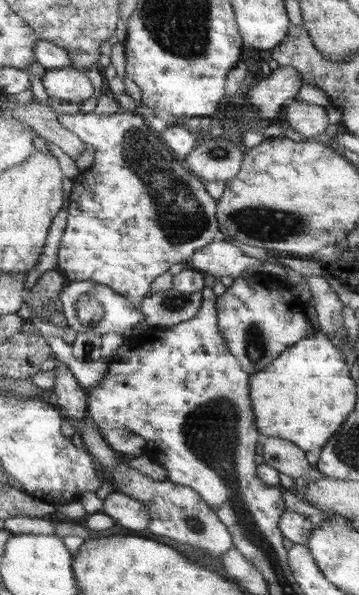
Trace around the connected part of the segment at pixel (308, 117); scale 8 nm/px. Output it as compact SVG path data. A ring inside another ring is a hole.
M294 101L286 108L285 118L302 137L314 140L330 127L326 109L320 105Z

